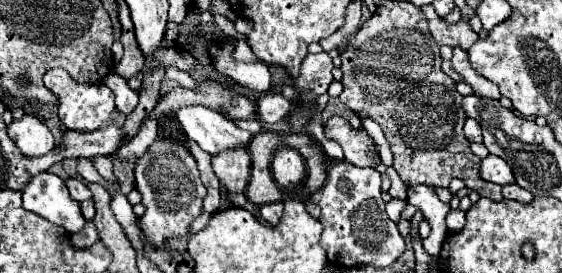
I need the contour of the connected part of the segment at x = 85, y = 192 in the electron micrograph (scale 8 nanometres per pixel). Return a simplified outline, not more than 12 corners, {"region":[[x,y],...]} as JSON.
{"region":[[69,179],[67,189],[71,199],[87,201],[91,191],[83,181]]}

